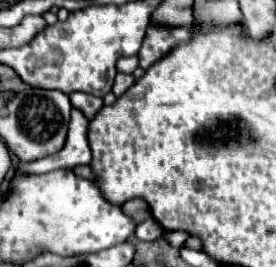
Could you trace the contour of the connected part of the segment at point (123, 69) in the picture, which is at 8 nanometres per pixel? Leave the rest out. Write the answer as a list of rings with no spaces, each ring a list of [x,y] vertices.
[[[136,55],[134,57],[120,57],[116,67],[120,73],[132,73],[138,67],[138,57]]]

